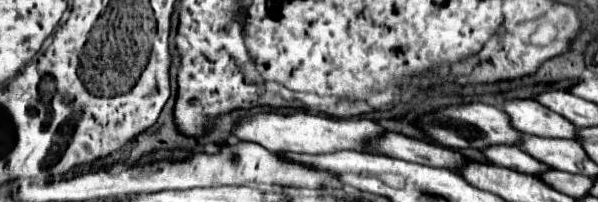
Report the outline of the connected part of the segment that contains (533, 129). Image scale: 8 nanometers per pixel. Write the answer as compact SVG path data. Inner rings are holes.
M510 100L504 104L504 112L510 114L514 128L524 134L540 138L566 138L578 140L578 128L562 118L560 114L548 110L534 100Z

